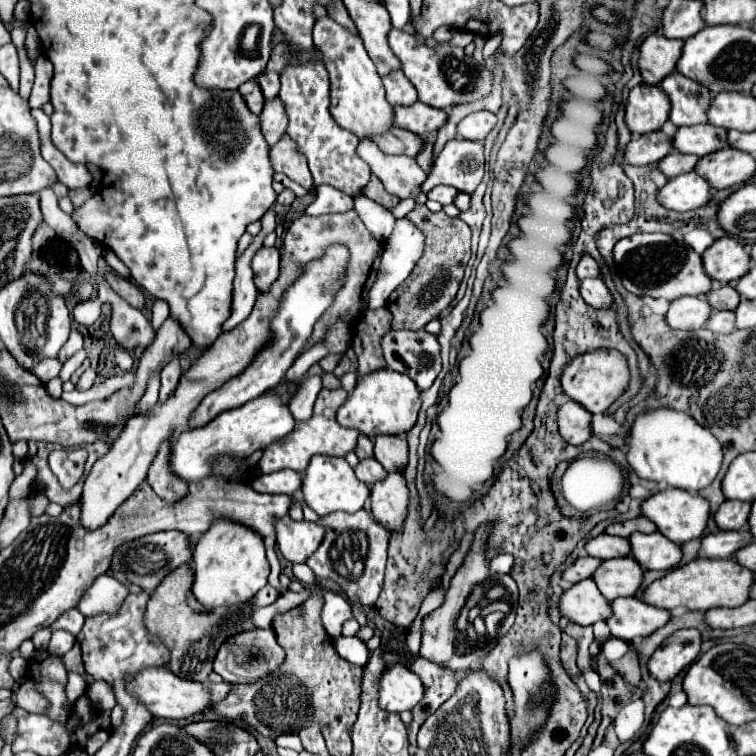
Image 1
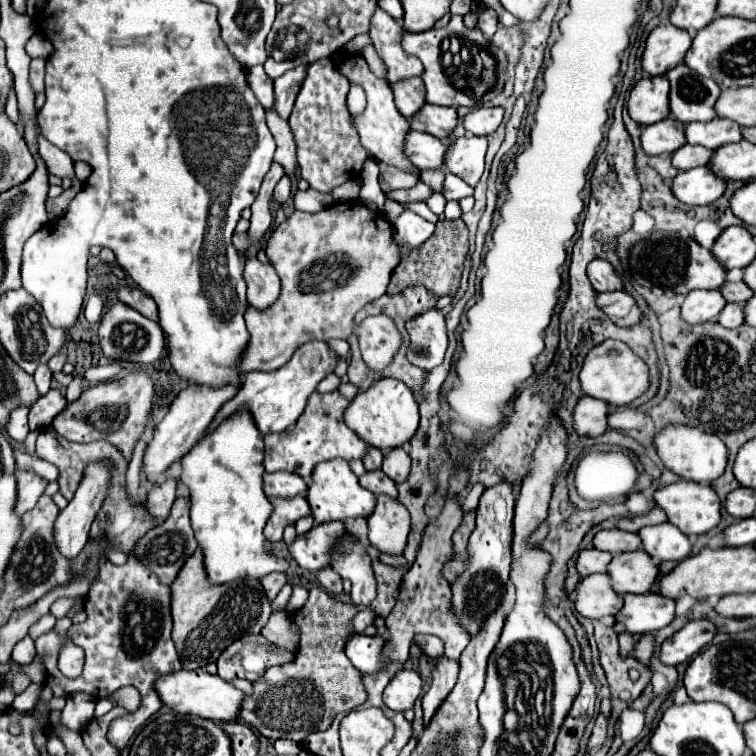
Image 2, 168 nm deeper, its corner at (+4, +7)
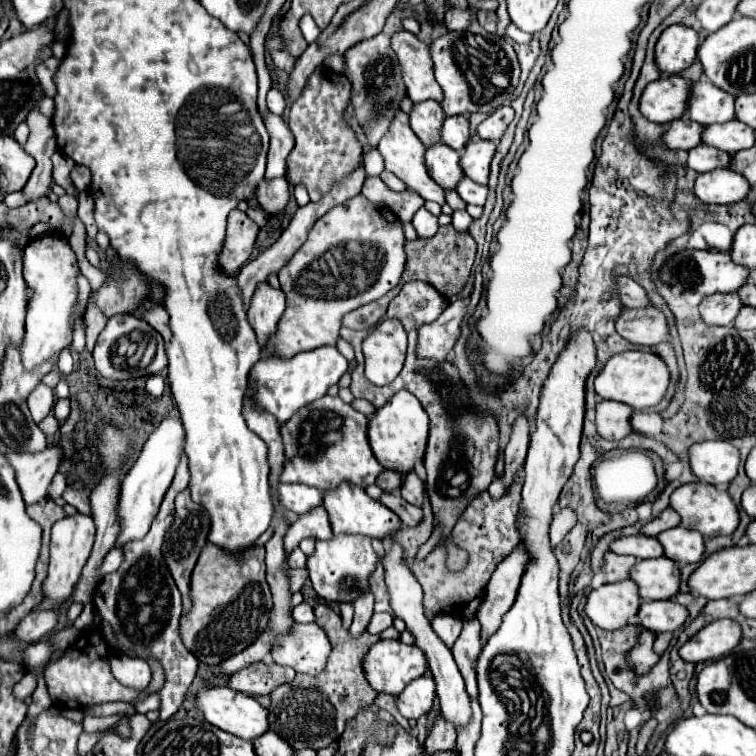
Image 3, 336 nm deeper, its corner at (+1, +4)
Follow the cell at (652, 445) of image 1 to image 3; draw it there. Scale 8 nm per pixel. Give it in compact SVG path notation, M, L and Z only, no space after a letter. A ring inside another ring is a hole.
M706 441L706 443L694 443L694 447L690 447L688 461L692 473L702 483L726 489L738 473L740 453L732 443Z

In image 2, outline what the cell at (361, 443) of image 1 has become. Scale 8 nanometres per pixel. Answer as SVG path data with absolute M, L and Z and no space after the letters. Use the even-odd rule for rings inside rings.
M369 448L367 456L363 458L363 464L367 470L381 470L381 464L383 464L383 452L377 450L377 448Z

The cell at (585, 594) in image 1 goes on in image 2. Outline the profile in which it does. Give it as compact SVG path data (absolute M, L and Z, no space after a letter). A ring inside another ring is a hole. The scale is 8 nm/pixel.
M607 574L583 578L575 592L577 592L575 596L577 612L589 620L615 616L623 608L623 598L611 588L611 580Z

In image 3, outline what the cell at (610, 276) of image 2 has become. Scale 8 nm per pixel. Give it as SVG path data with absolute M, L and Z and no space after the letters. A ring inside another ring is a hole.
M620 277L620 279L616 281L616 291L618 291L620 303L622 303L624 307L634 307L634 309L638 309L638 307L650 305L650 301L648 301L648 297L646 297L646 291L644 291L636 281L632 281L630 277Z

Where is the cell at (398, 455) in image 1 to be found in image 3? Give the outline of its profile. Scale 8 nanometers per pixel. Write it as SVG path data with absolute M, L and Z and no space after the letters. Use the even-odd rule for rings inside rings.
M410 471L410 475L402 477L402 487L398 489L398 493L412 505L422 505L422 495L424 495L424 483L420 481L420 477Z

